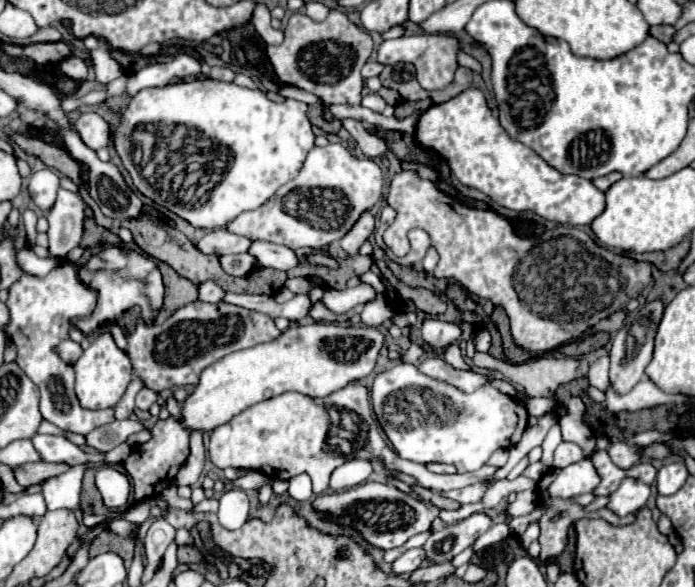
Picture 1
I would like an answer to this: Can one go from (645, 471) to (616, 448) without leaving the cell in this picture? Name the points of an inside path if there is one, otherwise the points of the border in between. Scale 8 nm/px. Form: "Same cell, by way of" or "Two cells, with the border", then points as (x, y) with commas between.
Two cells, with the border (626, 471), (629, 468), (632, 468), (635, 464), (638, 464), (641, 460)

